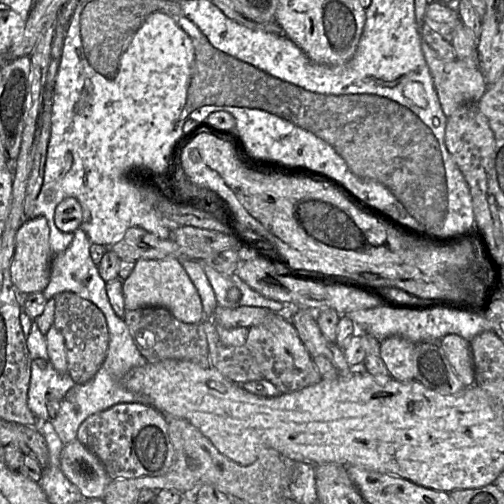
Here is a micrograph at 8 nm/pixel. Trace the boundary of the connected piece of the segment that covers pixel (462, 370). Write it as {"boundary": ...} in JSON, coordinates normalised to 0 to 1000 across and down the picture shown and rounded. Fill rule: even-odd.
{"boundary":[[[905,663],[885,665],[871,677],[921,766],[938,766],[942,762],[942,736],[933,677]]]}

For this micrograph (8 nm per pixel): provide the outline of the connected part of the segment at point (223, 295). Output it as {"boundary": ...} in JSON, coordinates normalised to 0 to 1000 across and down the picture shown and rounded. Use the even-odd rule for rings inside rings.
{"boundary":[[[409,520],[401,524],[427,579],[433,607],[448,611],[502,607],[532,611],[542,619],[552,619],[571,607],[583,607],[522,587],[484,560],[470,542],[442,544]]]}

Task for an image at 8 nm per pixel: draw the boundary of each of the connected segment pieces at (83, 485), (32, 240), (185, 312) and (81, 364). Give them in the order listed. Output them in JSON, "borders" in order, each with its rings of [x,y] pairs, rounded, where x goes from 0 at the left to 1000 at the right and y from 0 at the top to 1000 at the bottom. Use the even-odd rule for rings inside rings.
{"borders":[[[[153,871],[125,885],[119,927],[169,990],[202,990],[222,952],[194,909]]],[[[85,431],[56,435],[36,456],[22,522],[22,558],[46,587],[83,581],[99,558],[105,500]]],[[[351,512],[272,516],[262,542],[244,556],[248,613],[323,609],[349,633],[371,643],[401,639],[407,631],[397,585]]],[[[129,577],[111,591],[105,647],[125,665],[133,704],[133,742],[153,762],[169,762],[200,732],[214,696],[216,655],[204,619],[183,599]]]]}

